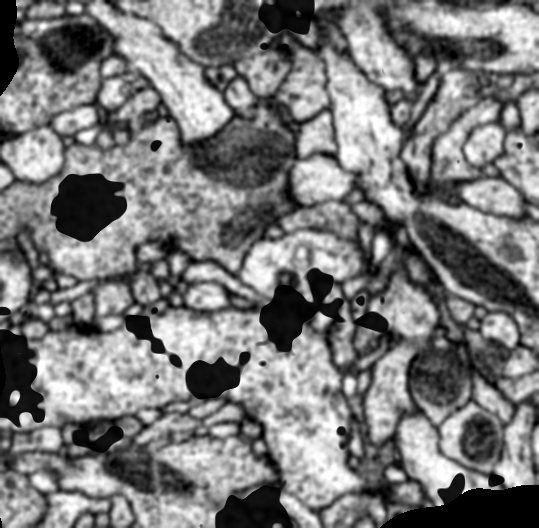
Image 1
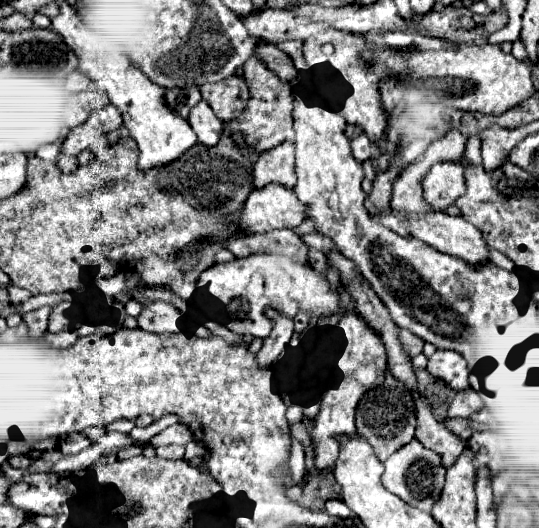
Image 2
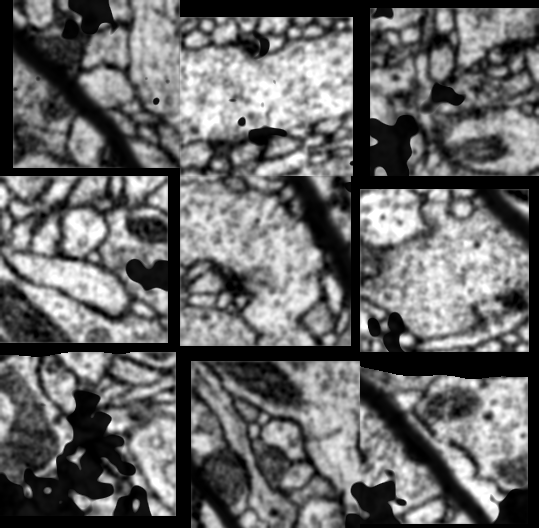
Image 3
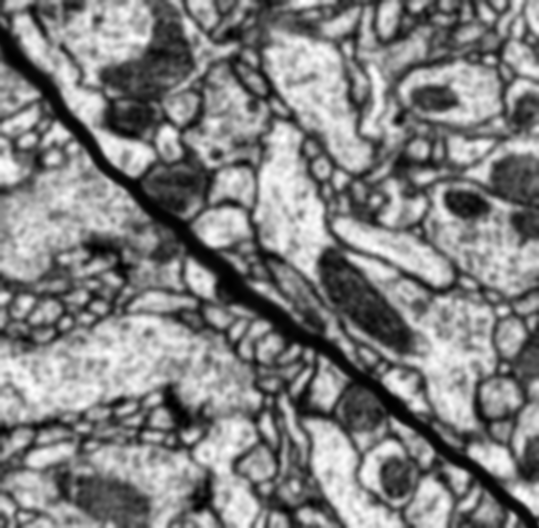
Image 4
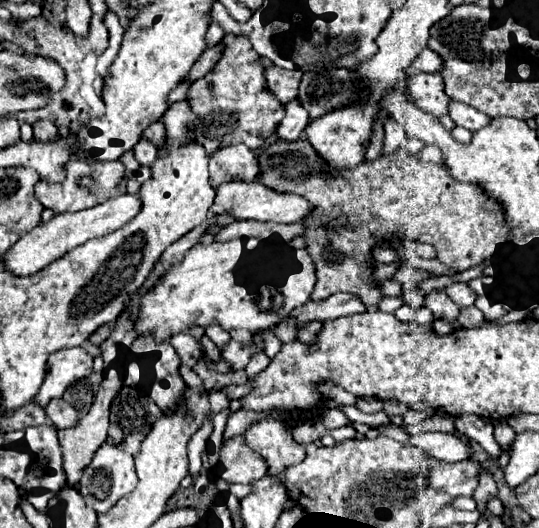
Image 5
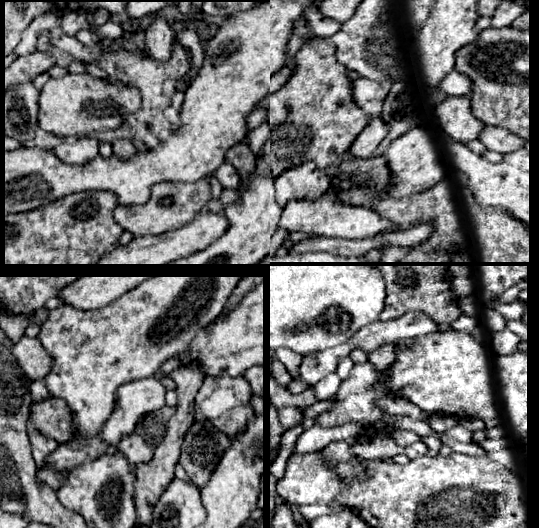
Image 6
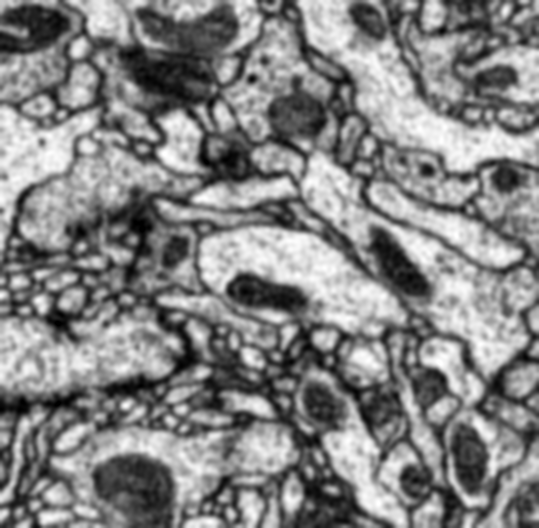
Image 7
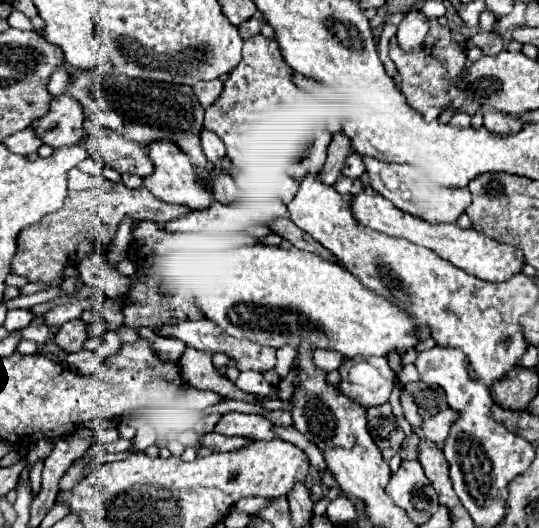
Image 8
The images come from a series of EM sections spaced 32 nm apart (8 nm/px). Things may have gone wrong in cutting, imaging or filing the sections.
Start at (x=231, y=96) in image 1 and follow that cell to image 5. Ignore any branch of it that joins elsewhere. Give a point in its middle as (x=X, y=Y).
(x=296, y=118)

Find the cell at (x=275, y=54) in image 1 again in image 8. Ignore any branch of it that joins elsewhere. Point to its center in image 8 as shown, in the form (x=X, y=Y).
(x=207, y=92)

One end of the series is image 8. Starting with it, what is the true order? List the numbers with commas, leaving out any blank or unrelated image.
8, 7, 6, 5, 4, 3, 2, 1

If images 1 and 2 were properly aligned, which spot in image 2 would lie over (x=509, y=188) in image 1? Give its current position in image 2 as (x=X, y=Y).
(x=467, y=227)

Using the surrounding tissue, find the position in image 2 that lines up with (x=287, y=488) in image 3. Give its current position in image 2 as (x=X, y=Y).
(x=452, y=419)

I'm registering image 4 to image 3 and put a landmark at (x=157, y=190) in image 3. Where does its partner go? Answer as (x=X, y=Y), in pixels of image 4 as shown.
(x=478, y=164)

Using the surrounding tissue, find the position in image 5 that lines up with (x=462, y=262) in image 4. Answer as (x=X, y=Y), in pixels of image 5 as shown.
(x=3, y=246)

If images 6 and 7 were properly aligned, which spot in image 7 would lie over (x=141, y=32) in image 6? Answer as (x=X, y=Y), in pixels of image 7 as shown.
(x=452, y=1)

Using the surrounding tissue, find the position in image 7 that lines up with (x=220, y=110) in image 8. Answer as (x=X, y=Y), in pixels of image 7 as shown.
(x=235, y=86)

